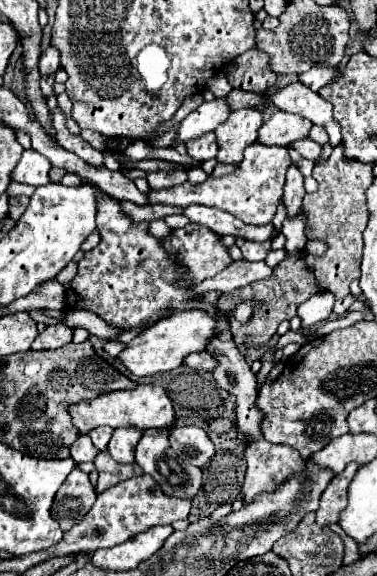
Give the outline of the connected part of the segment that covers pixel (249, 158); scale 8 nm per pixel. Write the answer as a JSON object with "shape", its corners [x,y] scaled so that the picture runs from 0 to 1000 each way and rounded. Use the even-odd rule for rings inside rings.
{"shape":[[[668,248],[647,262],[647,280],[615,300],[589,304],[578,311],[552,307],[531,321],[509,321],[493,314],[483,321],[446,325],[435,332],[398,332],[393,345],[408,356],[430,352],[430,356],[456,356],[456,359],[493,359],[504,352],[525,352],[525,356],[605,366],[663,391],[706,391],[721,384],[732,370],[737,345],[748,342],[753,300],[769,283],[775,276],[759,255],[695,255],[695,248]]]}

